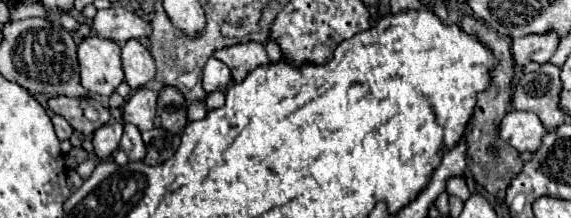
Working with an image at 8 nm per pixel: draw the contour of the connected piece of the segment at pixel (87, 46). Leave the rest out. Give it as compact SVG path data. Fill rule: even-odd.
M89 36L79 44L81 84L99 96L111 96L123 82L121 46L113 40Z

